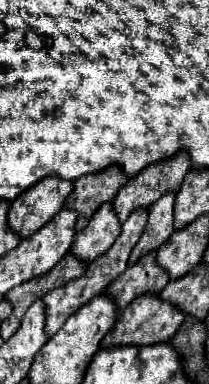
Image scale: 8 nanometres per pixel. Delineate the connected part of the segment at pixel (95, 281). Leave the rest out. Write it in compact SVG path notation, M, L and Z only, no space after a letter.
M136 210L136 212L132 212L130 218L124 222L122 234L116 238L116 242L110 246L110 250L108 250L106 254L98 256L94 262L90 262L90 264L86 266L84 276L76 278L74 282L68 282L66 286L62 286L62 288L58 288L58 290L48 292L48 294L42 298L42 302L44 302L44 312L46 312L46 336L48 336L48 338L54 336L54 334L64 326L64 322L66 322L78 308L82 308L84 304L88 304L92 298L104 294L104 290L108 288L108 284L114 282L114 280L126 270L128 256L130 256L134 244L138 242L138 238L142 236L142 232L144 232L146 220L148 220L148 212L146 212L146 210Z

